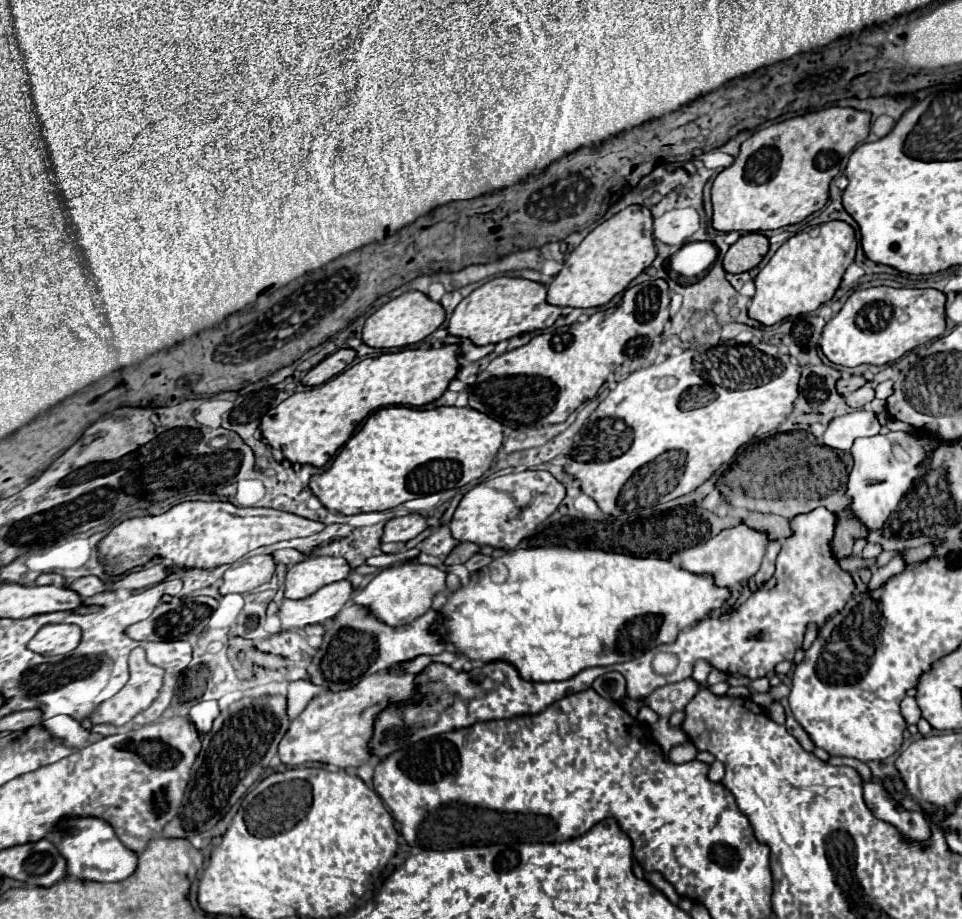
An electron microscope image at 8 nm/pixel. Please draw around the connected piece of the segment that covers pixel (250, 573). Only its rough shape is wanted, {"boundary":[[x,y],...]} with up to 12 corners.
{"boundary":[[270,554],[244,558],[224,574],[220,594],[252,592],[276,570]]}

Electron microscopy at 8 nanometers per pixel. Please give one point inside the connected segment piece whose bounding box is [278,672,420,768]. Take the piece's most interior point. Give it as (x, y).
(335, 727)

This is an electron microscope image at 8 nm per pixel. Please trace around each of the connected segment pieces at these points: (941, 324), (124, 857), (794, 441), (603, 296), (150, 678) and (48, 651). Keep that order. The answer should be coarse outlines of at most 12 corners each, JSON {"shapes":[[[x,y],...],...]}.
{"shapes":[[[934,288],[856,290],[824,326],[832,364],[888,364],[946,330]],[[64,816],[46,836],[72,878],[120,882],[136,852],[94,816]],[[802,430],[738,458],[752,510],[839,516],[832,554],[868,534],[846,510],[846,466]],[[652,214],[598,224],[548,286],[556,306],[606,306],[656,258]],[[144,650],[128,658],[128,683],[92,712],[92,724],[122,726],[146,710],[164,672]],[[46,624],[28,642],[42,656],[80,644],[76,624]]]}

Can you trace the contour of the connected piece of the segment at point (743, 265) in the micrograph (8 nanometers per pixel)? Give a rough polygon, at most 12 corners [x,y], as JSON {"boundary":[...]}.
{"boundary":[[760,232],[742,234],[724,256],[732,274],[758,266],[768,252]]}

